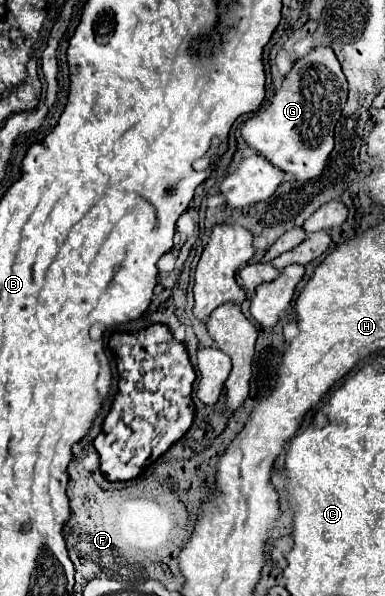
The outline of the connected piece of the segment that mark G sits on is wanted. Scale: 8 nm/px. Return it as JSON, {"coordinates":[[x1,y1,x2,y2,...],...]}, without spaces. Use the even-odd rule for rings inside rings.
{"coordinates":[[315,47,309,55,295,61,293,69,287,73,281,89,271,99,271,105,265,111,259,111,245,121,241,135,259,155,267,157,275,167,285,173,291,173,299,181,309,181,321,175,329,153,333,151,333,129,341,117,341,109,347,101,347,81,341,71,341,63,329,47]]}

